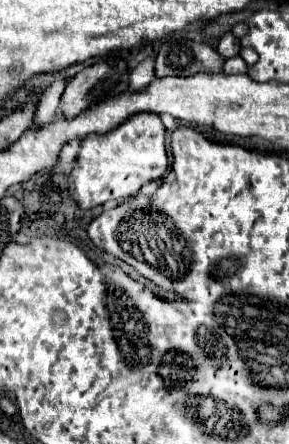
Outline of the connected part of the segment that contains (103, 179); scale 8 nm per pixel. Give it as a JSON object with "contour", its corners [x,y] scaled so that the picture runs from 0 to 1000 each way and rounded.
{"contour":[[[481,252],[419,275],[398,293],[301,306],[280,320],[260,378],[239,396],[246,441],[273,459],[273,468],[315,473],[377,450],[467,441],[502,410],[557,401],[578,374],[571,284],[557,266],[529,252]]]}

